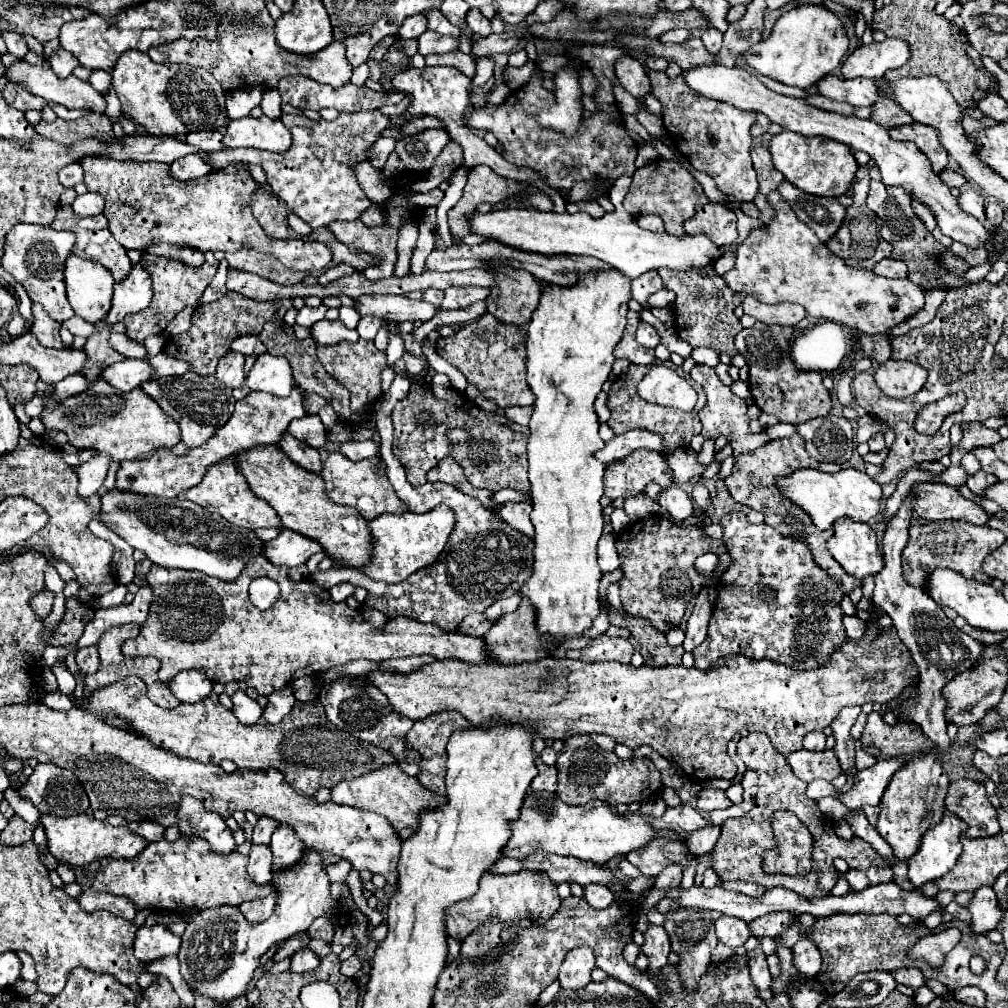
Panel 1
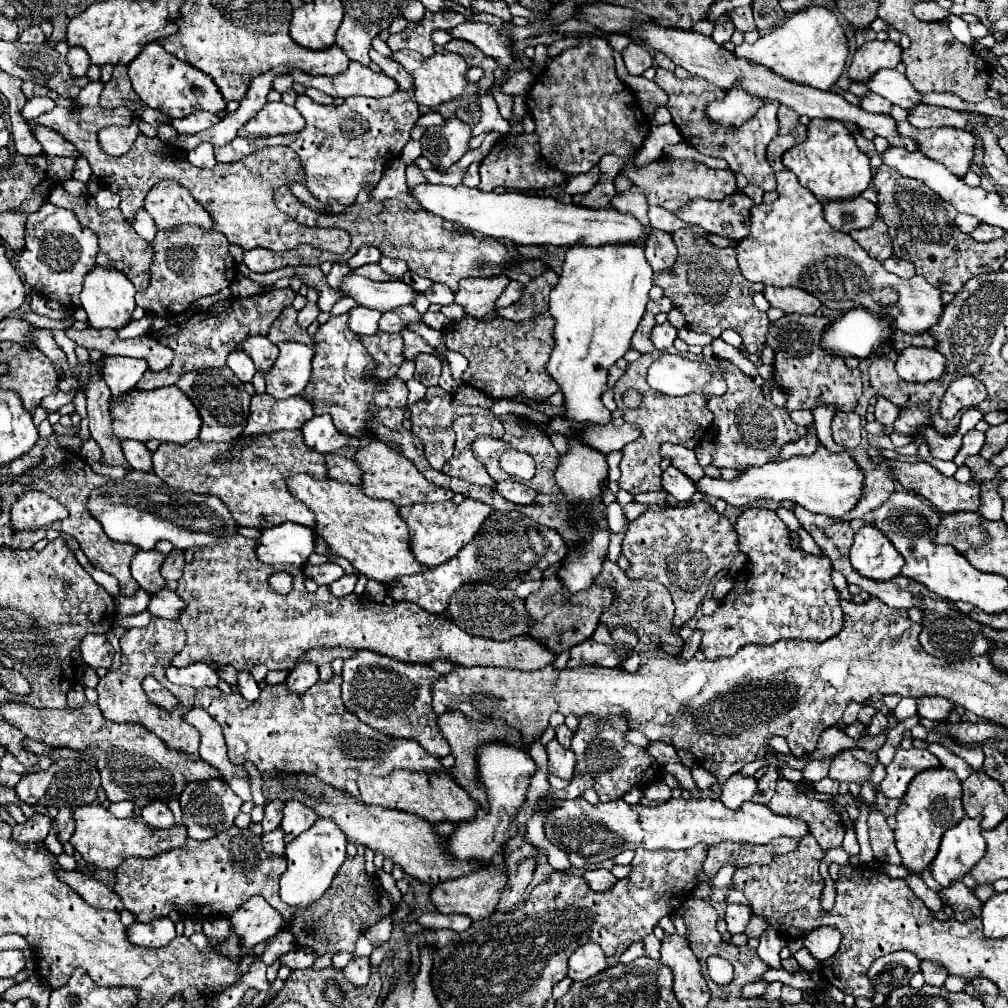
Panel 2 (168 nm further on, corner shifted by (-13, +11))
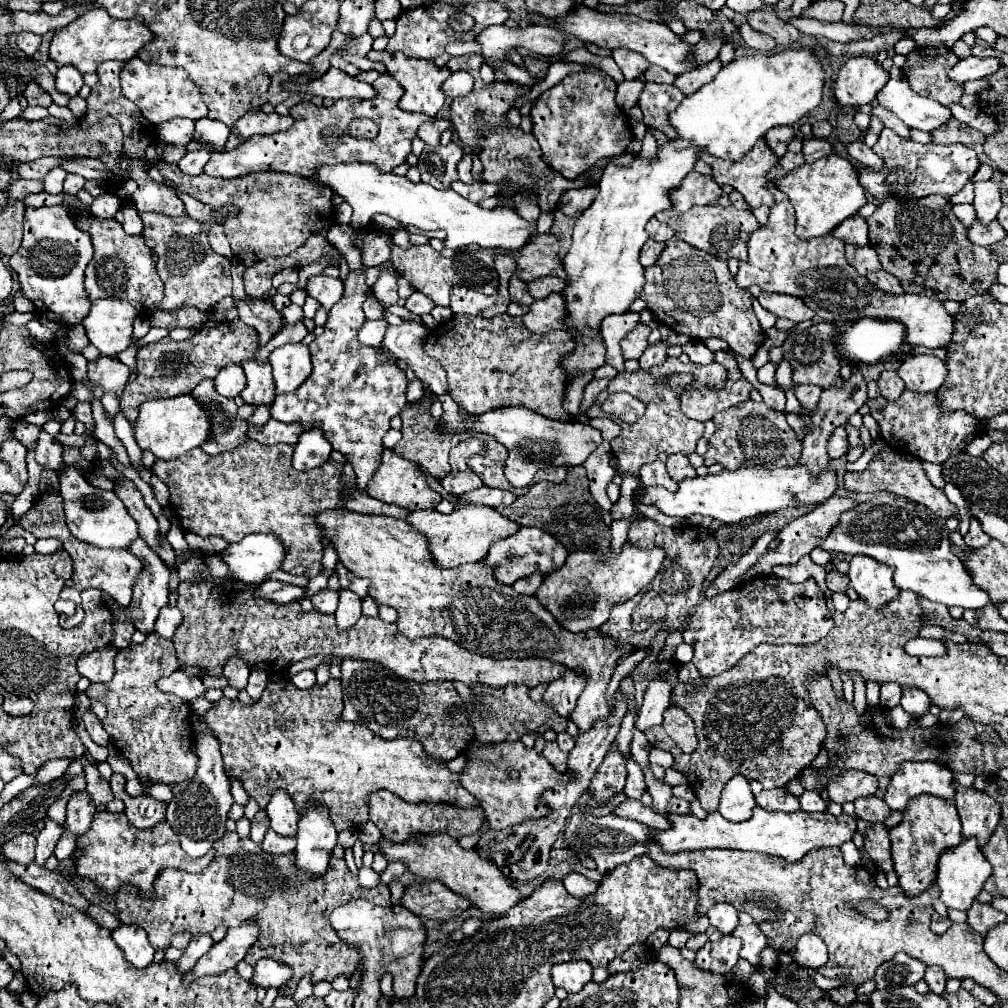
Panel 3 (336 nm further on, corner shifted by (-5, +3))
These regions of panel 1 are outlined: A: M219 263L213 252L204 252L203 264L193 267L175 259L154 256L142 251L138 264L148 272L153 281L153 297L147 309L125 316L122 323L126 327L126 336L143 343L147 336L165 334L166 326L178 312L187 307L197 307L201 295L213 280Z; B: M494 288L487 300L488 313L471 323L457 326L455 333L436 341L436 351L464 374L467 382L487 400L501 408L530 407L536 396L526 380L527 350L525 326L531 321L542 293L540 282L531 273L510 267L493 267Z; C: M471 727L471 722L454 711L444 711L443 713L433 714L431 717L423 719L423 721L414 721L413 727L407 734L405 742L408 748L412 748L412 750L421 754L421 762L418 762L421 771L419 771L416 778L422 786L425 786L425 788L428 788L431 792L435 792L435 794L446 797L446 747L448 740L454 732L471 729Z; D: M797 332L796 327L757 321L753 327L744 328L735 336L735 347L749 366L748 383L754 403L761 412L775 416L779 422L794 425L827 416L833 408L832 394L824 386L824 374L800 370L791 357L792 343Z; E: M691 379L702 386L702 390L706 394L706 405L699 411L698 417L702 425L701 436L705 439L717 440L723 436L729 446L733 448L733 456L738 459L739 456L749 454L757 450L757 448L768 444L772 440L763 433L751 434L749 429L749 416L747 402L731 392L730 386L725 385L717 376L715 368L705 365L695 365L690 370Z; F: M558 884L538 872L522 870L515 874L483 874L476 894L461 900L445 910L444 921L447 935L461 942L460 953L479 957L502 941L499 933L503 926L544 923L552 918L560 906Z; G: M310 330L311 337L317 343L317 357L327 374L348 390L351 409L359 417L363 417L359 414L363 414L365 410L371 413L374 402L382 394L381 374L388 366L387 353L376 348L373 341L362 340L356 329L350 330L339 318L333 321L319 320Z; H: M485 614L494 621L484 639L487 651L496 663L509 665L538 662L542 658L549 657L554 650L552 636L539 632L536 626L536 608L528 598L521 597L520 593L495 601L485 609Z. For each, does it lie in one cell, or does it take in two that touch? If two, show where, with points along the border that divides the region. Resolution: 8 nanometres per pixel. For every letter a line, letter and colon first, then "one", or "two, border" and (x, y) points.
A: one
B: two, border (488, 313), (503, 323), (524, 327)
C: one
D: one
E: one
F: two, border (504, 924), (495, 916), (488, 917), (461, 942)
G: two, border (359, 339), (353, 342), (339, 341), (317, 345)
H: two, border (522, 597), (513, 611), (504, 613), (494, 621)

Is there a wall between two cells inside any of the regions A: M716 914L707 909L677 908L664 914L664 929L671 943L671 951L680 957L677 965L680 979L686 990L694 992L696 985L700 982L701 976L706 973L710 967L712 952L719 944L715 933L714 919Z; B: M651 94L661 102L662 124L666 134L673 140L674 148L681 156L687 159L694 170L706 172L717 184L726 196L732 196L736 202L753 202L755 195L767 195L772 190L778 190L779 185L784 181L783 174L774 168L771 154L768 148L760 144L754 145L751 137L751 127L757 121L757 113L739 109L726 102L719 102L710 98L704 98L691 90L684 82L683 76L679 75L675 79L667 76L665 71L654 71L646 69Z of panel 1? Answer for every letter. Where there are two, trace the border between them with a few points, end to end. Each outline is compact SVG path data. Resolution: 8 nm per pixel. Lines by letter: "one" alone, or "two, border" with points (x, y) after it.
A: one
B: two, border (753, 144), (749, 154), (757, 178), (758, 188), (756, 190), (758, 192)

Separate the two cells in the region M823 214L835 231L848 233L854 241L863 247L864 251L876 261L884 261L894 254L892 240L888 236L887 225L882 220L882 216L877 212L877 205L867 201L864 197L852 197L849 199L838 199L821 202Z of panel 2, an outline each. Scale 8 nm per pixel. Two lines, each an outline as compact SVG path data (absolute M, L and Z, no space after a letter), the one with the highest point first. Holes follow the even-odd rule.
M852 197L821 202L823 214L835 231L850 233L854 229L871 227L877 215L877 205L867 201L864 197Z
M877 213L871 227L865 229L854 229L849 233L864 251L876 261L884 261L894 254L892 240L888 236L887 225L882 216Z

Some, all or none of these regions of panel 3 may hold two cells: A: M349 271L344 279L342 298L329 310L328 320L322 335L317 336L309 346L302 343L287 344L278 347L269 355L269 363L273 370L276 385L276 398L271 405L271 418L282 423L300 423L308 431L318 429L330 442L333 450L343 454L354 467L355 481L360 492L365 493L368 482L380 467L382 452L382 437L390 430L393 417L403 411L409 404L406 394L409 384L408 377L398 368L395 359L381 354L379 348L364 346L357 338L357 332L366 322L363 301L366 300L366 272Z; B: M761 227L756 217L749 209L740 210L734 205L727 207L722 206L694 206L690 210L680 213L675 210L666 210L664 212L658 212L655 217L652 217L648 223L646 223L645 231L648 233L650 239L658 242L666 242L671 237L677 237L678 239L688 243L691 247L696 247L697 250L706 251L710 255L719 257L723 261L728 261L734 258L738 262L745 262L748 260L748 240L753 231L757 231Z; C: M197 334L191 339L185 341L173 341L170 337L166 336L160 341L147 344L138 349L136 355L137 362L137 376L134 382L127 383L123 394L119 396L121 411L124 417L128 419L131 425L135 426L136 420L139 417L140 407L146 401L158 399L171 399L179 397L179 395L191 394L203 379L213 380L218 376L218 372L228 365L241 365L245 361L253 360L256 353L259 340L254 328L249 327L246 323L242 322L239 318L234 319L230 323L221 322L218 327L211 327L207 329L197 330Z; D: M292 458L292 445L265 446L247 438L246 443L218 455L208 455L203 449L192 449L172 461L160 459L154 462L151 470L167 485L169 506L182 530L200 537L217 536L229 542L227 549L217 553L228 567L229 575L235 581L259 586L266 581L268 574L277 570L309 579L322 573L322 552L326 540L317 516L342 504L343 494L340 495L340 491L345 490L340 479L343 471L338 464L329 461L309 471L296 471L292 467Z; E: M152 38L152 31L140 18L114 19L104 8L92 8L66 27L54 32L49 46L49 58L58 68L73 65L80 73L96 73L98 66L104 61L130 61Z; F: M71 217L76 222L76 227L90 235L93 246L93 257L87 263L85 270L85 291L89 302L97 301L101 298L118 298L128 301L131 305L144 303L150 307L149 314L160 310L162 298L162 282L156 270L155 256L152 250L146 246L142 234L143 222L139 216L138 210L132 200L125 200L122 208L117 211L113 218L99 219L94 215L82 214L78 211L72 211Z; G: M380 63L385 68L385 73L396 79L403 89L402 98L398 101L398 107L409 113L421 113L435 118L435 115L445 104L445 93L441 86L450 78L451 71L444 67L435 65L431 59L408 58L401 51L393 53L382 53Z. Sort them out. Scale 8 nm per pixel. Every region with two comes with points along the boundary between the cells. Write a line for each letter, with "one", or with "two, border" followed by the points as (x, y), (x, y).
A: two, border (309, 346), (312, 364), (311, 372), (294, 390), (277, 394)
B: two, border (654, 218), (665, 222), (675, 235)
C: one
D: two, border (229, 542), (239, 540), (249, 533), (271, 532), (284, 549), (284, 559), (279, 569)
E: one
F: two, border (113, 217), (126, 232), (140, 234)
G: one

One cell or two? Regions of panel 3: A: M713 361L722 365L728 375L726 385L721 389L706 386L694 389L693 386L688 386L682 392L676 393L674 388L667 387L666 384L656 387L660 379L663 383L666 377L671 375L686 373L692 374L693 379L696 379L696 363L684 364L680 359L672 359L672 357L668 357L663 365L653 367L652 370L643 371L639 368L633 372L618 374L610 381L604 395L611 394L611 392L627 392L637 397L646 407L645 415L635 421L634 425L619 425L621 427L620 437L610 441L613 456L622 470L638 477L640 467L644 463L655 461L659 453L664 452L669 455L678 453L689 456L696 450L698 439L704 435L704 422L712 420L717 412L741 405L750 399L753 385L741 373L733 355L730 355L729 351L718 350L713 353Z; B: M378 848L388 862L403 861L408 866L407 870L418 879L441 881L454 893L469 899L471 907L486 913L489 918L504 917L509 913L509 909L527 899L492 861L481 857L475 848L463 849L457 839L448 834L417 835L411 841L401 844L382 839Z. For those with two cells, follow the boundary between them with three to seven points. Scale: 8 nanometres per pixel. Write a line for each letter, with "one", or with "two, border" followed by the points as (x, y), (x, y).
A: two, border (677, 393), (676, 396), (680, 409), (691, 418), (703, 422)
B: one

